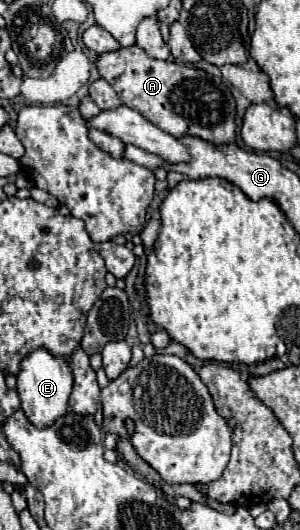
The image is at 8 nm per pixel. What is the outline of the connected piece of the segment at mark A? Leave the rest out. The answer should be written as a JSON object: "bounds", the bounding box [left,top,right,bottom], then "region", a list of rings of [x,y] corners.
{"bounds":[95,46,235,144],"region":[[[139,46],[99,54],[95,66],[101,78],[115,88],[123,106],[139,110],[149,122],[175,138],[191,134],[213,144],[235,142],[235,100],[221,78],[179,62],[149,58]]]}

